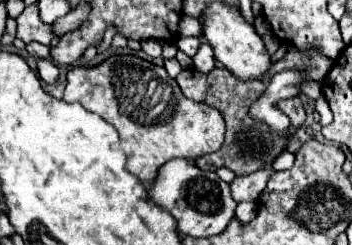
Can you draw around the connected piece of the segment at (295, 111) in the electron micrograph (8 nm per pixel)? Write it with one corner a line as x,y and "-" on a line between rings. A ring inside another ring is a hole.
295,96
295,98
285,98
285,100
279,101
277,106
281,108
283,112
287,112
287,116
291,118
291,130
289,130
289,134
291,134
297,126
301,126
301,124
305,122
305,110
303,110
303,106
301,106
299,96

